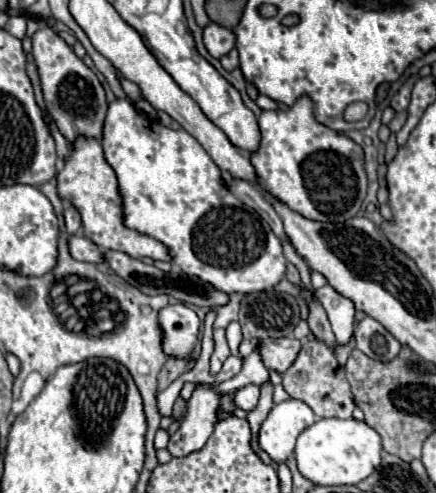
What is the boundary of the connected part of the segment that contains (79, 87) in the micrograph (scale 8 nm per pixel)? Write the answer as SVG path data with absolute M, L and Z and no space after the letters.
M49 26L33 34L31 54L39 70L47 110L55 118L61 134L69 142L73 142L79 134L89 136L89 138L101 138L107 100L105 100L105 92L97 76L83 64L83 60L75 56L73 48L69 48L65 40Z

